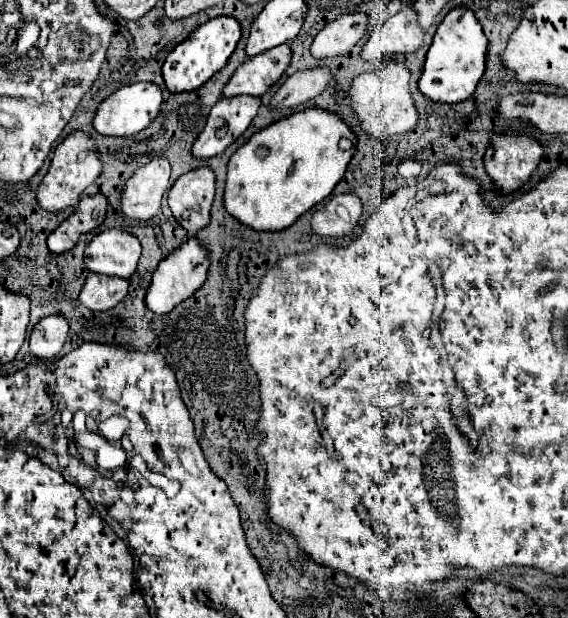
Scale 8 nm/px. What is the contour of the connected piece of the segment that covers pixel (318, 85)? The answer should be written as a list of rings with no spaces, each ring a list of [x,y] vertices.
[[[323,67],[293,73],[291,77],[287,77],[287,81],[271,97],[269,107],[271,109],[299,107],[301,103],[323,93],[323,89],[329,85],[329,81],[331,81],[331,73]]]

